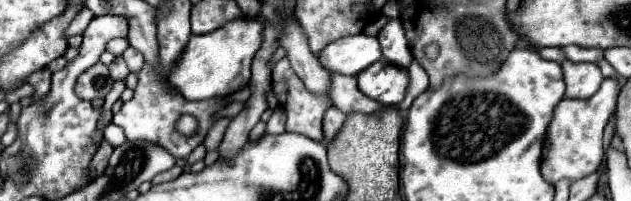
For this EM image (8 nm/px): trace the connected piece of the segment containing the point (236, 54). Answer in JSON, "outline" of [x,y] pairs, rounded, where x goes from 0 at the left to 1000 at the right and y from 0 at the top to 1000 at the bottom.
{"outline":[[[379,95],[325,174],[303,174],[290,264],[277,303],[265,403],[300,502],[328,502],[366,473],[391,423],[398,383],[398,294],[410,244],[414,114],[404,95]]]}

